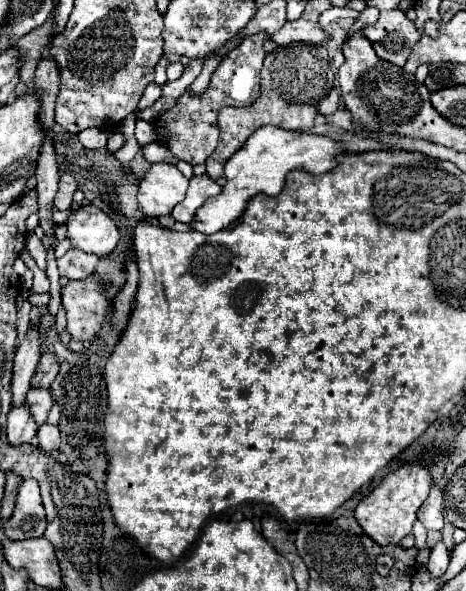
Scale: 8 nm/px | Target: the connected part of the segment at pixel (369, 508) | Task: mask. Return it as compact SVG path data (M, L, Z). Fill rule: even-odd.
M402 464L402 468L390 472L380 486L376 486L362 502L356 506L354 514L362 530L380 546L398 544L404 536L412 532L412 524L416 520L416 510L428 498L428 490L432 484L430 470L420 464Z

